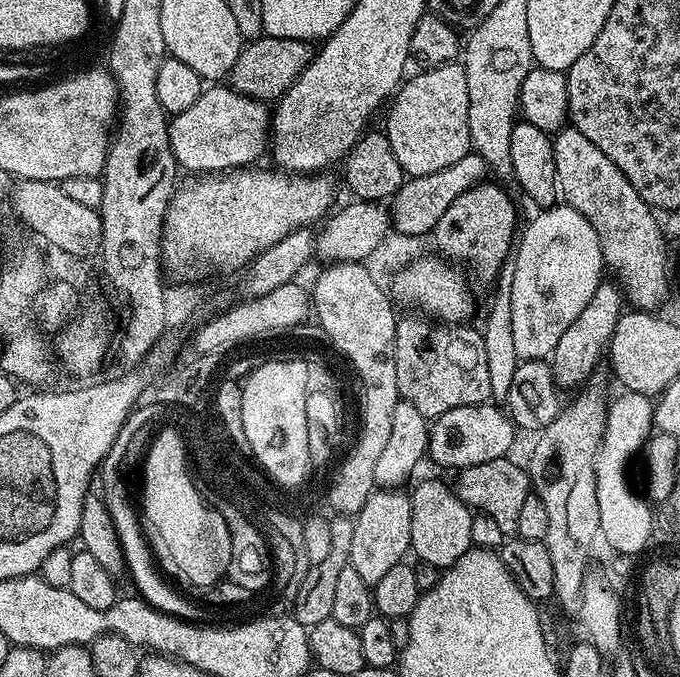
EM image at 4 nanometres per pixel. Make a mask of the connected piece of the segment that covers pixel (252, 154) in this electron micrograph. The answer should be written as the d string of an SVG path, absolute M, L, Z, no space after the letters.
M208 86L203 89L200 93L200 97L198 98L198 102L194 102L194 106L190 106L190 110L182 110L181 112L175 113L168 120L168 141L170 142L170 146L172 147L172 153L174 154L174 158L176 159L177 165L181 169L184 168L188 172L188 174L220 174L225 170L239 170L245 166L252 166L257 163L256 160L260 155L265 155L266 149L270 144L270 108L267 103L261 102L259 100L252 100L248 96L244 96L240 92L234 91L230 86Z

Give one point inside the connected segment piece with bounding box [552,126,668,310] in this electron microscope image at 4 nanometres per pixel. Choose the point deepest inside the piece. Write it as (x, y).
(632, 240)

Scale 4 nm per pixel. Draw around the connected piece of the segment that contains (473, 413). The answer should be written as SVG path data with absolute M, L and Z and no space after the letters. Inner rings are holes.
M495 403L458 406L458 410L446 410L446 414L435 417L428 430L427 459L441 464L444 468L459 470L478 466L482 462L503 460L509 455L518 429L512 417L503 407L495 408Z

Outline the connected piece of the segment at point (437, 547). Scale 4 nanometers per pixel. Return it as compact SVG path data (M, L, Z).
M424 480L410 492L410 542L411 551L416 552L416 560L421 564L429 564L438 569L446 569L468 549L473 547L470 538L470 522L473 509L463 504L451 487L448 488L440 480Z

